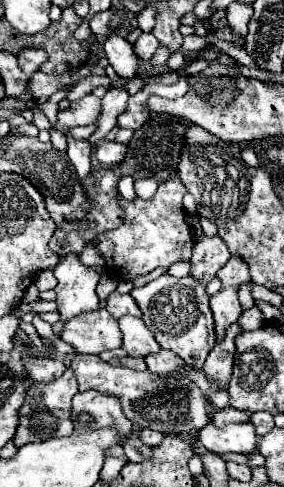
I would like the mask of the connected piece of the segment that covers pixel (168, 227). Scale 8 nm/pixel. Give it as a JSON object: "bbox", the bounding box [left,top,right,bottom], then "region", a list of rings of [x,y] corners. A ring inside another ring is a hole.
{"bbox":[95,181,193,279],"region":[[[163,181],[157,189],[157,193],[143,201],[141,197],[135,197],[133,201],[127,201],[117,191],[117,203],[123,209],[123,223],[97,237],[95,249],[105,259],[107,273],[113,275],[113,279],[135,279],[137,275],[149,273],[155,267],[171,267],[177,261],[191,261],[193,253],[193,231],[185,223],[185,209],[183,209],[183,195],[187,189],[183,189],[181,181]]]}

